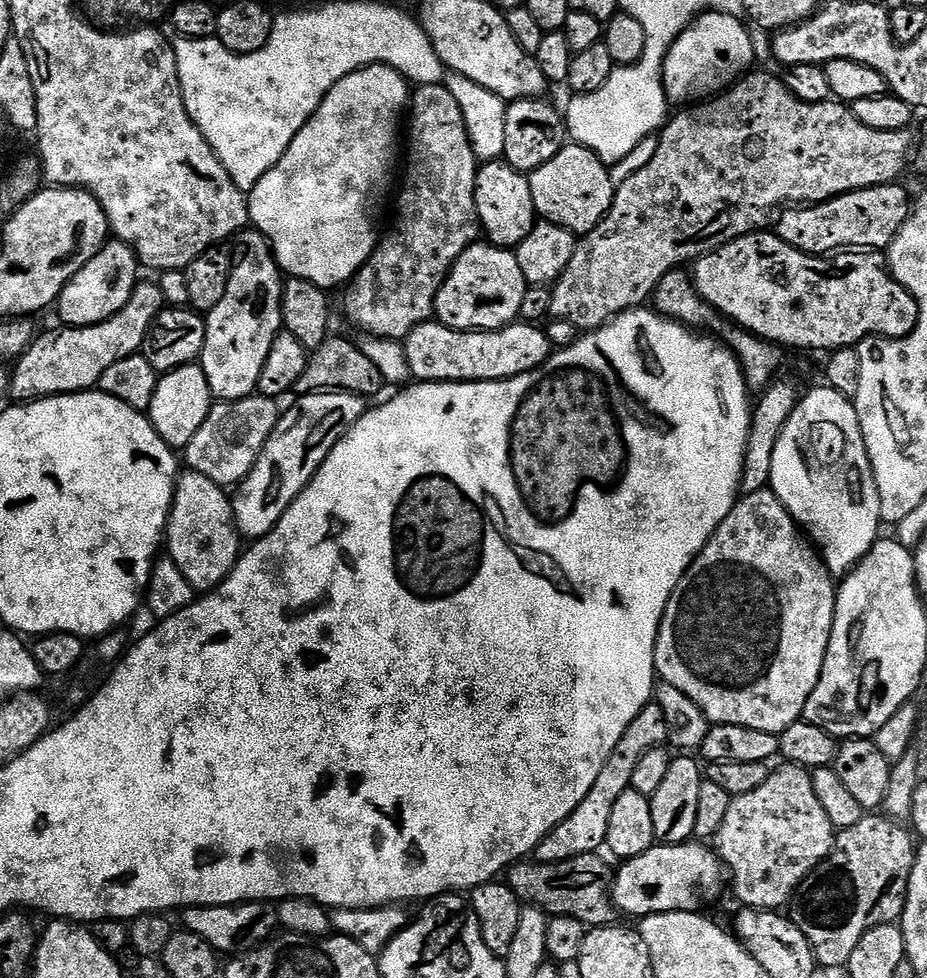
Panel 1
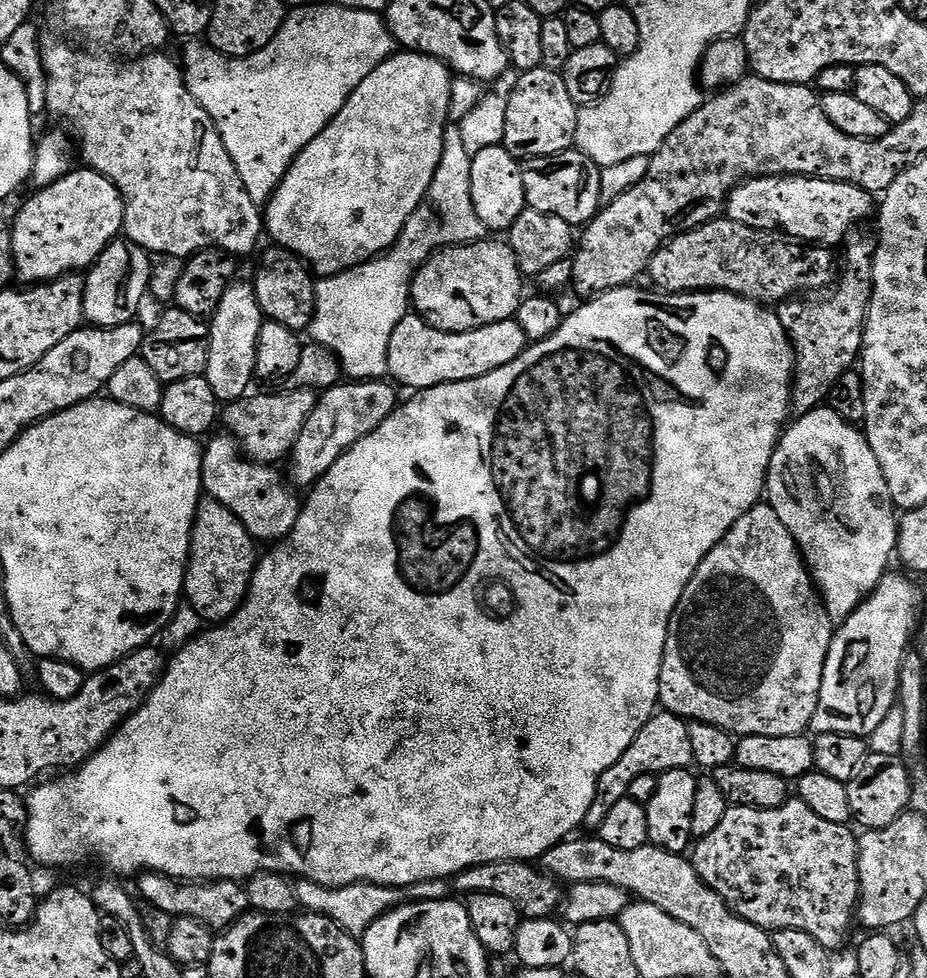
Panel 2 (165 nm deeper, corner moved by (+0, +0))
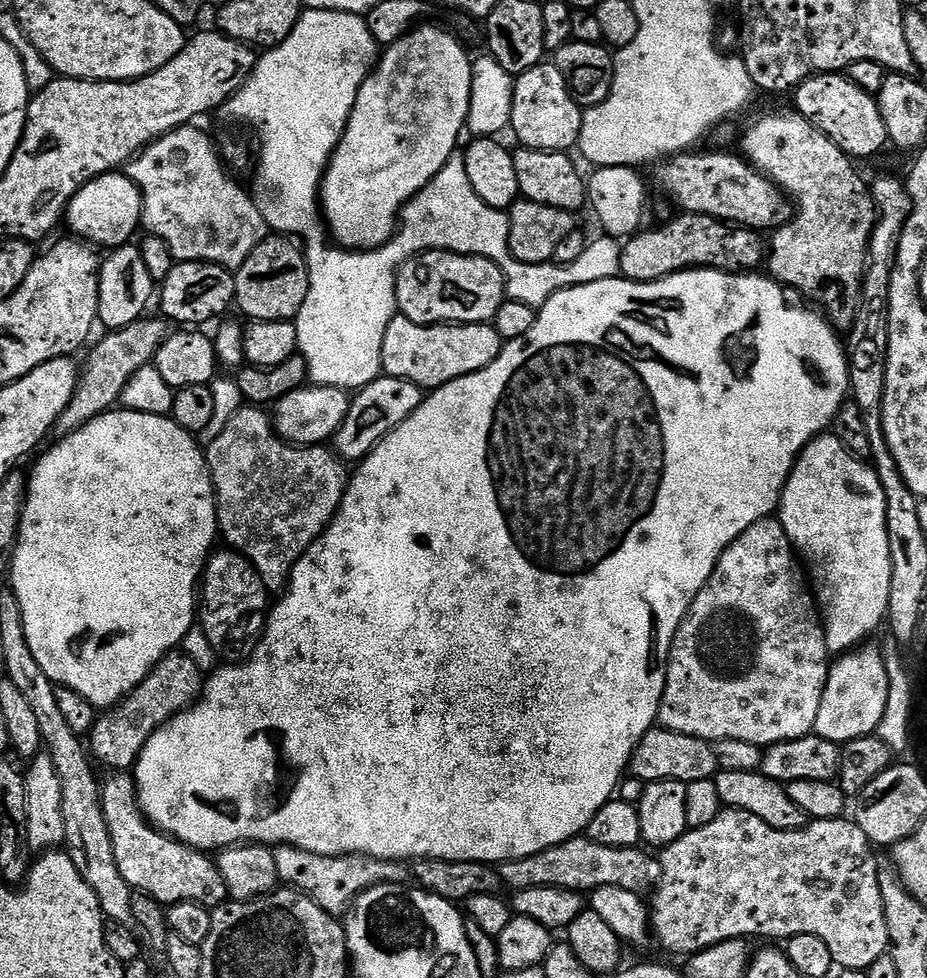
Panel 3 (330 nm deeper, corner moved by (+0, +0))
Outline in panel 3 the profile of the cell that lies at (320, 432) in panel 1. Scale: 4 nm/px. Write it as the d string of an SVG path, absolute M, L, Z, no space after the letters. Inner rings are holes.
M381 374L351 397L348 413L334 437L334 451L345 462L359 462L390 430L394 430L424 401L425 393L414 382ZM352 460L352 461L351 461Z

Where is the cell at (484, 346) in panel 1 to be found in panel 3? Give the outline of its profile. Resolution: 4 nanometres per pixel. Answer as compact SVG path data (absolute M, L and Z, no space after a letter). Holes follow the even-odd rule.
M397 314L382 338L383 375L414 382L421 390L441 388L466 374L474 374L498 358L502 339L491 323L415 324Z

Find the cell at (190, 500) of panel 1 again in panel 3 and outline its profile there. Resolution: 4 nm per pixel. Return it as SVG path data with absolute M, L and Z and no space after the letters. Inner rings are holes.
M213 551L204 567L198 589L198 627L205 632L221 661L239 664L252 655L264 632L264 621L270 611L270 593L242 553L220 551Z

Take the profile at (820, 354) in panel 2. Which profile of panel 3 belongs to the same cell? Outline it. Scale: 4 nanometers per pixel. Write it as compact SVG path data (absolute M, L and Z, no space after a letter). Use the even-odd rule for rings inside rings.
M792 110L785 116L764 116L757 124L750 125L740 140L740 148L744 159L757 172L773 180L797 212L796 217L793 215L771 233L772 249L766 252L767 275L785 289L797 288L802 295L809 296L837 333L847 333L860 309L864 270L868 266L868 243L876 225L876 203L872 201L869 181L860 177L859 170L852 165L855 164L853 157L847 156L806 117Z

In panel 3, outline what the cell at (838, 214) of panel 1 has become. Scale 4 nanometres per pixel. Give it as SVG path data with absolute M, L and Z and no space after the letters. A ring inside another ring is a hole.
M700 150L681 152L655 165L657 186L680 210L697 216L713 216L753 230L775 230L785 223L790 208L784 193L773 180L757 172L743 155L696 151Z

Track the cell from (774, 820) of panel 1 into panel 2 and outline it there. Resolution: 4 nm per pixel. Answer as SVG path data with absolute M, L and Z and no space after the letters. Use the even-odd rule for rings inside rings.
M790 798L777 808L737 808L732 806L729 807L726 818L722 818L721 824L711 834L701 836L695 841L690 852L690 859L702 880L726 901L733 914L742 917L746 922L754 922L754 926L763 928L769 933L782 930L802 930L806 934L810 934L810 938L817 940L823 948L835 950L847 942L848 931L852 928L852 920L854 924L854 917L857 915L860 902L860 875L858 874L860 850L857 833L852 833L852 830L847 824L825 822L824 819L818 818L818 814L814 814L814 810L810 810L810 806L806 806L806 802L795 798Z

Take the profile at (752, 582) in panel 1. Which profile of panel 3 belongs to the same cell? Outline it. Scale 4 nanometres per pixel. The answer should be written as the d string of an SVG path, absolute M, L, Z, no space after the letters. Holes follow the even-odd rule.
M779 519L760 520L720 555L714 574L678 626L668 655L659 727L709 742L741 740L767 746L797 740L815 729L829 667L824 622L805 569Z

